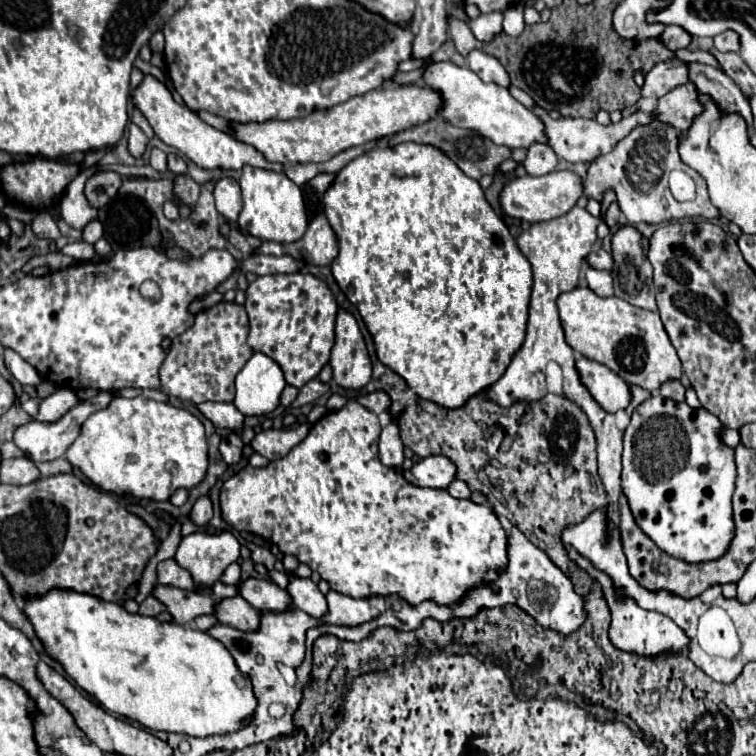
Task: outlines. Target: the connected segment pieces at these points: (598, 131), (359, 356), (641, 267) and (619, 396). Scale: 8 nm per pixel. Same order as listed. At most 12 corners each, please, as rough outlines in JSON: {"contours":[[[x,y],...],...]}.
{"contours":[[[637,111],[603,127],[593,119],[551,119],[549,145],[565,161],[593,161],[611,151],[635,125],[649,123]],[[341,309],[329,361],[333,381],[359,391],[371,359],[355,317]],[[613,235],[615,297],[657,311],[647,239]],[[577,357],[583,385],[607,413],[631,403],[629,383]]]}

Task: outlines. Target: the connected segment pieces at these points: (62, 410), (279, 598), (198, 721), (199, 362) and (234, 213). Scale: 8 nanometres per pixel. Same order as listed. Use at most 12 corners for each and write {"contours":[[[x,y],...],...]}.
{"contours":[[[57,389],[39,405],[37,421],[55,423],[75,403],[77,393]],[[247,579],[239,595],[257,611],[283,613],[291,597],[273,581]],[[61,589],[47,653],[107,711],[191,737],[247,727],[251,677],[205,631]],[[217,303],[171,339],[161,391],[233,401],[253,349],[247,313]],[[233,177],[215,185],[217,211],[237,223],[243,209],[241,189]]]}

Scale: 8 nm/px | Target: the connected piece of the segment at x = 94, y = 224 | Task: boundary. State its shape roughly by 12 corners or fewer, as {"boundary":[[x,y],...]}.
{"boundary":[[91,221],[83,229],[83,241],[95,243],[103,235],[103,225]]}

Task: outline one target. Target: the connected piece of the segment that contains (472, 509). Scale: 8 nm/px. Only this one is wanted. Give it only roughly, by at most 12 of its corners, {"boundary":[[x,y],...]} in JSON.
{"boundary":[[327,413],[221,487],[223,519],[333,591],[459,605],[499,579],[489,503]]}

